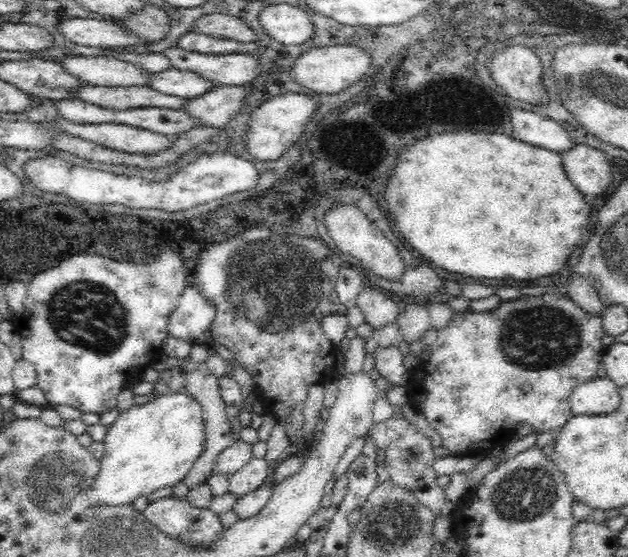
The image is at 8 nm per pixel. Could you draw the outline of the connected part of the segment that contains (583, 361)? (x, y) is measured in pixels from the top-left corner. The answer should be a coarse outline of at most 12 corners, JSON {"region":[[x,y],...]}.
{"region":[[565,291],[455,312],[406,385],[464,455],[559,431],[599,313]]}

